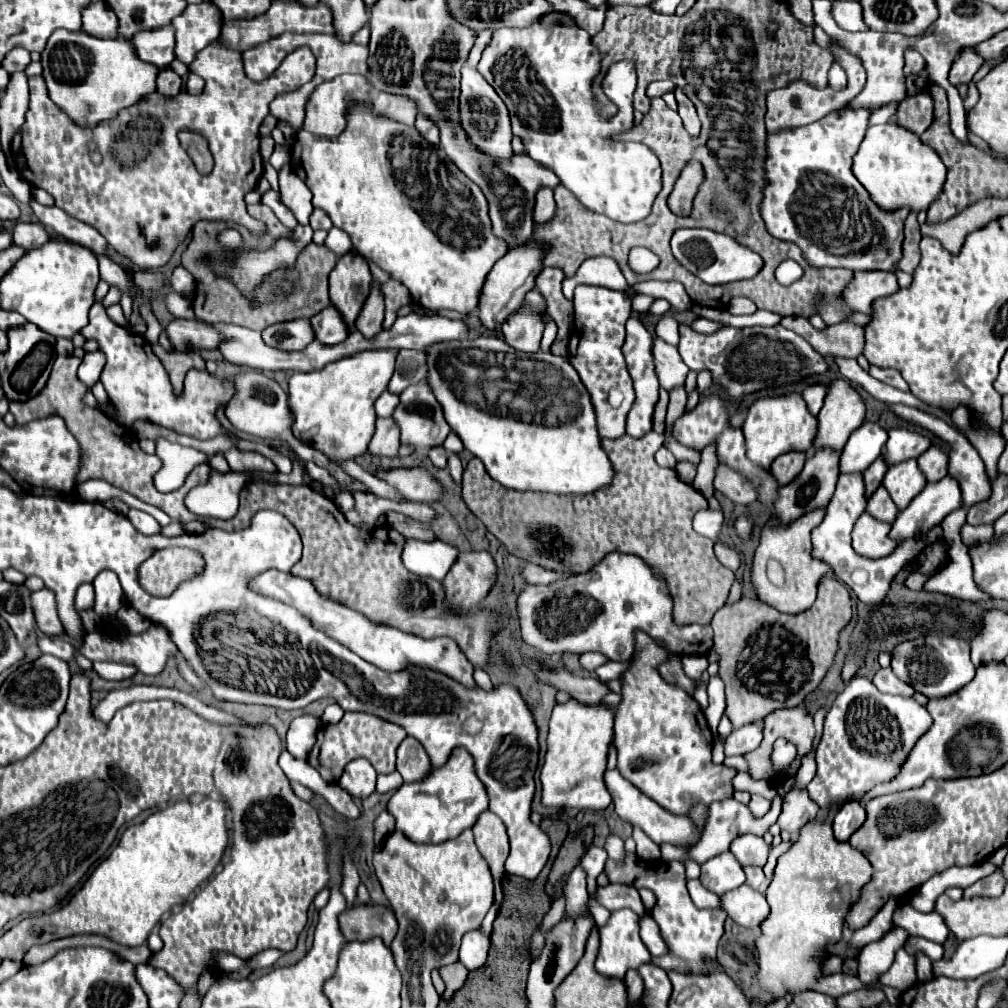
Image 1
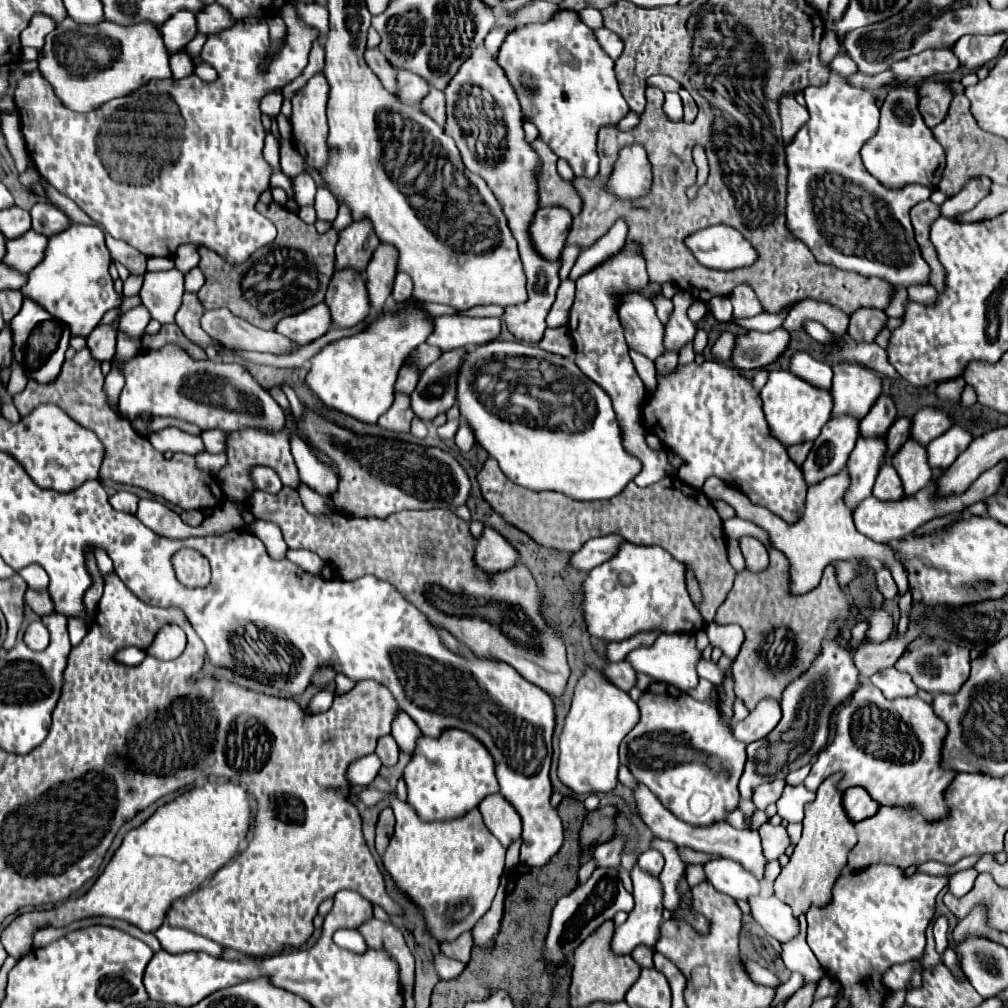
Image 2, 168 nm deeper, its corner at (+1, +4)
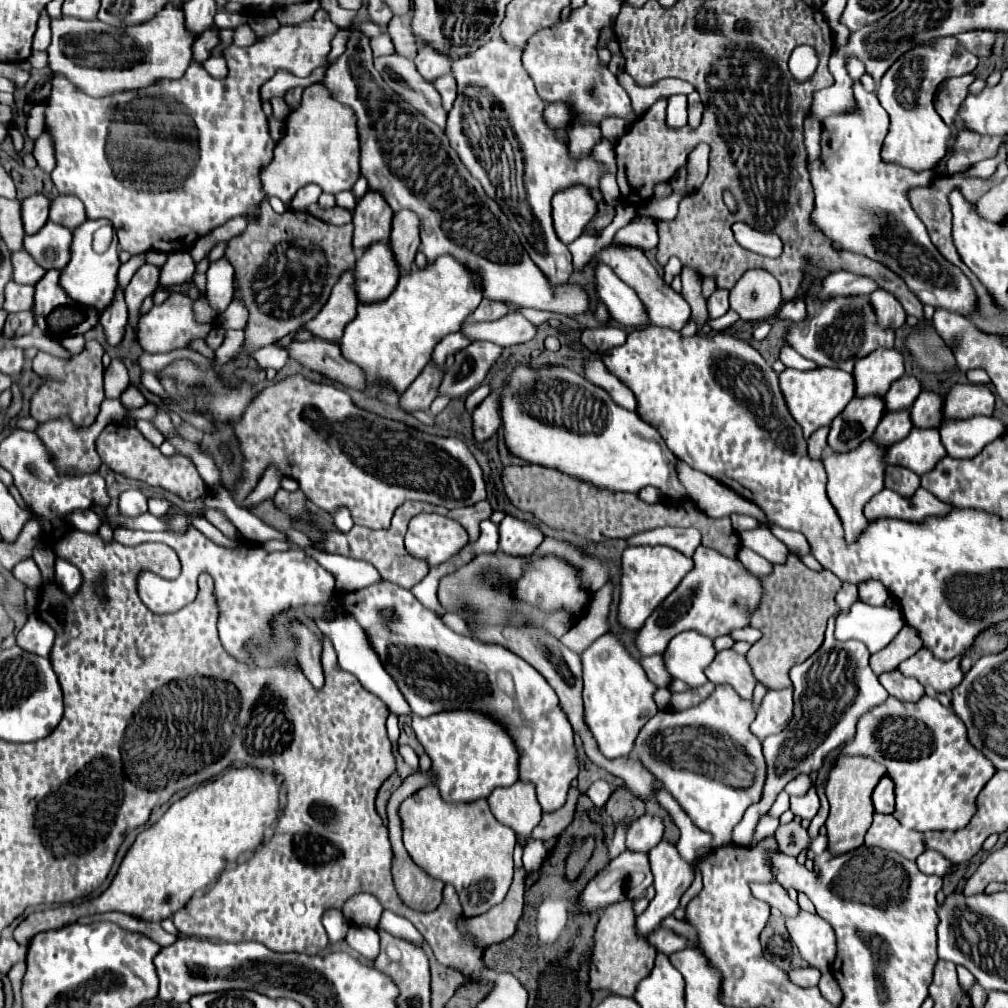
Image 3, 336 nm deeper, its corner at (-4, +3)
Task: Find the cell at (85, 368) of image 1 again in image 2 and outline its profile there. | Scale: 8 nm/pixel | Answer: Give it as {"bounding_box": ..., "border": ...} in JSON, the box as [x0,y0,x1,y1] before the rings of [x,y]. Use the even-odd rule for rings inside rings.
{"bounding_box":[87,325,117,361],"border":[[[99,325],[87,337],[87,347],[99,361],[111,361],[115,355],[117,329],[113,325]]]}

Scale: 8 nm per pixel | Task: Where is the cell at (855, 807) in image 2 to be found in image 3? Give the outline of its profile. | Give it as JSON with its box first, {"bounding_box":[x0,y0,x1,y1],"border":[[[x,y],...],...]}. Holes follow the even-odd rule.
{"bounding_box":[872,776,892,814],"border":[[[882,776],[880,782],[876,784],[874,792],[872,792],[872,806],[874,812],[880,814],[892,814],[892,780],[888,776]]]}

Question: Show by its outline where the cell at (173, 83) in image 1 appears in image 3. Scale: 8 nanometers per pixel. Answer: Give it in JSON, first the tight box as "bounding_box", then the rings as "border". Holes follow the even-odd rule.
{"bounding_box":[192,28,218,64],"border":[[[210,28],[210,30],[206,30],[204,34],[200,34],[194,40],[194,44],[192,44],[192,54],[194,54],[192,60],[198,62],[198,64],[202,64],[210,56],[210,50],[214,46],[218,46],[218,30]]]}

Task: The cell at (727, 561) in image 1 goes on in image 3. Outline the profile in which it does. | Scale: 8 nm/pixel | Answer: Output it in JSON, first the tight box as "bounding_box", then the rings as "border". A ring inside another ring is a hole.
{"bounding_box":[738,548,772,576],"border":[[[740,548],[738,552],[738,560],[744,564],[744,568],[748,572],[752,572],[754,576],[764,576],[772,570],[772,564],[768,560],[764,560],[762,556],[758,556],[756,552],[748,550],[748,548]]]}

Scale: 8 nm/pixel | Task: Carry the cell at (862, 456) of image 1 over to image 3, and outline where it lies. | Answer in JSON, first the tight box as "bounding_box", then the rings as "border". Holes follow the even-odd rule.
{"bounding_box":[884,376,920,412],"border":[[[910,376],[898,378],[884,394],[884,404],[886,404],[884,412],[892,412],[892,410],[898,412],[898,410],[910,408],[912,402],[918,398],[918,394],[920,394],[920,382],[916,378],[910,378]]]}

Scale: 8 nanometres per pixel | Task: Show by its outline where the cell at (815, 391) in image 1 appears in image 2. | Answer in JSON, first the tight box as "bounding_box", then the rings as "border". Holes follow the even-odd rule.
{"bounding_box":[789,351,833,389],"border":[[[797,351],[791,361],[789,361],[789,371],[795,373],[797,377],[809,381],[815,387],[821,389],[829,389],[831,387],[831,379],[833,379],[833,371],[829,365],[825,365],[823,361],[813,359],[811,355]]]}

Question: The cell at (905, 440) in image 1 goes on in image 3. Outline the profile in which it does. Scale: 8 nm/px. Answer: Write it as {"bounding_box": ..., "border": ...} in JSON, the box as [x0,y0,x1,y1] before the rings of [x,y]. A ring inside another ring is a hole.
{"bounding_box":[942,384,996,420],"border":[[[956,384],[944,398],[942,420],[966,420],[974,416],[992,416],[996,396],[988,386]]]}

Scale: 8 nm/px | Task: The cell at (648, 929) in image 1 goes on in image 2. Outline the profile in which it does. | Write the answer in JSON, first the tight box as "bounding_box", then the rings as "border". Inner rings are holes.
{"bounding_box":[745,961,781,987],"border":[[[745,961],[745,963],[747,963],[747,971],[749,971],[751,979],[755,979],[757,983],[763,983],[763,985],[769,985],[769,987],[779,987],[781,985],[779,977],[775,973],[771,973],[769,969],[761,967],[755,961]]]}

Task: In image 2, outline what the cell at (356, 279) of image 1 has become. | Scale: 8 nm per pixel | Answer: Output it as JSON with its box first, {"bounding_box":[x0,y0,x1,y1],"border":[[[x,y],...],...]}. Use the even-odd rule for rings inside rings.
{"bounding_box":[335,221,379,271],"border":[[[353,221],[339,233],[335,269],[353,267],[357,271],[363,271],[377,245],[379,239],[371,229],[371,221]]]}

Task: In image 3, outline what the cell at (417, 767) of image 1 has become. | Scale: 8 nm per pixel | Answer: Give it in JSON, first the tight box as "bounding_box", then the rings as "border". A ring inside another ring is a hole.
{"bounding_box":[318,614,410,718],"border":[[[340,614],[338,618],[334,618],[330,622],[328,620],[318,620],[318,628],[332,642],[332,646],[334,646],[334,650],[338,654],[338,664],[340,664],[342,670],[352,672],[366,690],[374,692],[388,706],[388,710],[392,714],[396,714],[398,718],[402,718],[402,716],[408,718],[410,716],[410,706],[404,702],[404,696],[400,694],[398,686],[392,682],[388,672],[382,668],[376,654],[372,654],[372,648],[368,646],[366,632],[360,630],[360,626],[356,626],[356,622],[352,622],[352,618],[348,618],[346,614]]]}

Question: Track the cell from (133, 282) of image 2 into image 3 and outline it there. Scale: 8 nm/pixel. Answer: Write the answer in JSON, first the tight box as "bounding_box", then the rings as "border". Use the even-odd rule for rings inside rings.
{"bounding_box":[158,252,194,288],"border":[[[188,252],[170,254],[166,264],[160,268],[158,286],[160,288],[170,288],[170,286],[182,284],[182,282],[190,280],[192,274],[194,274],[194,262],[192,262],[192,256]]]}

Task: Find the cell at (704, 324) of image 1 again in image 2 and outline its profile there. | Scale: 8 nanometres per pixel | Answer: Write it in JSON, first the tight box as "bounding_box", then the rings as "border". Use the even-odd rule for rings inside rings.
{"bounding_box":[733,305,793,331],"border":[[[787,305],[787,309],[783,313],[761,313],[749,319],[733,319],[737,325],[745,327],[745,329],[755,329],[755,331],[771,331],[771,329],[779,329],[783,327],[783,317],[787,317],[787,313],[791,311],[793,305]]]}

